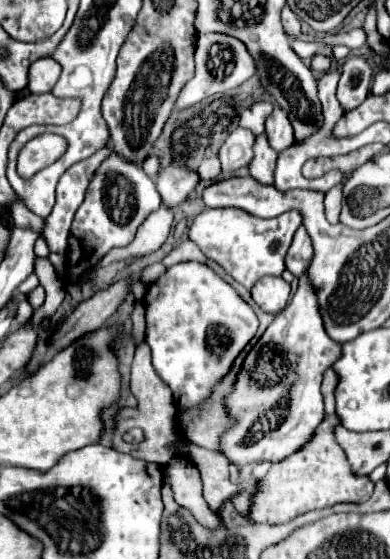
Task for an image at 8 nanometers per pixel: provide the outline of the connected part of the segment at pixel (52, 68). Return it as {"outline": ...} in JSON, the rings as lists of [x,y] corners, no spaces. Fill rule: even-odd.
{"outline":[[[41,58],[29,70],[29,86],[27,88],[33,94],[49,92],[55,86],[55,82],[59,80],[59,76],[61,76],[61,64],[53,58]]]}

